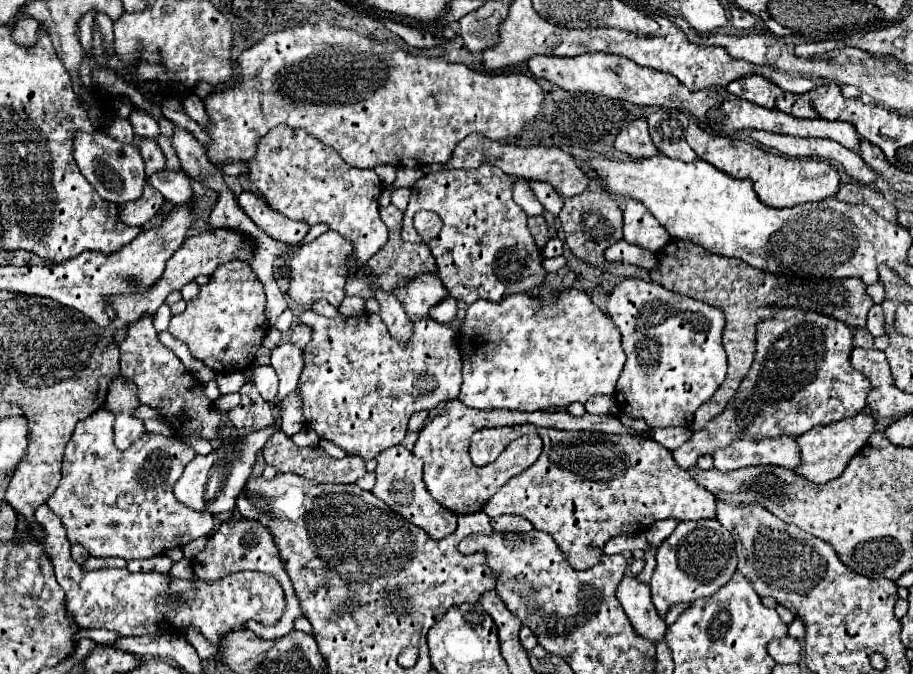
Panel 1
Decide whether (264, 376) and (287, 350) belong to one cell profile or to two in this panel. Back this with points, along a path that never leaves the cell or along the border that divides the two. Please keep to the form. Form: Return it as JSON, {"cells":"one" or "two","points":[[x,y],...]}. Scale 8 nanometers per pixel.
{"cells":"two","points":[[271,366],[274,367],[276,375],[279,379],[279,391],[277,397],[275,398],[274,404]]}

